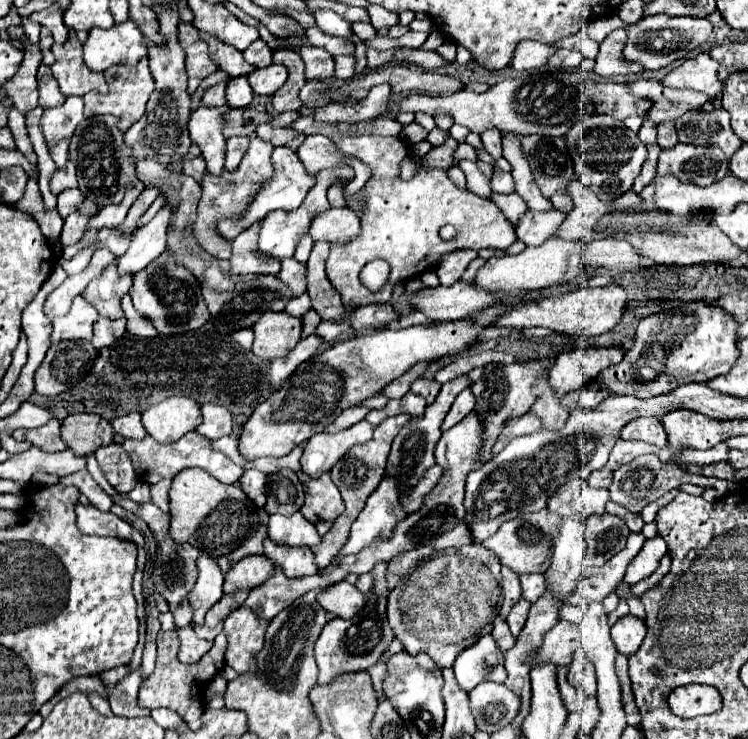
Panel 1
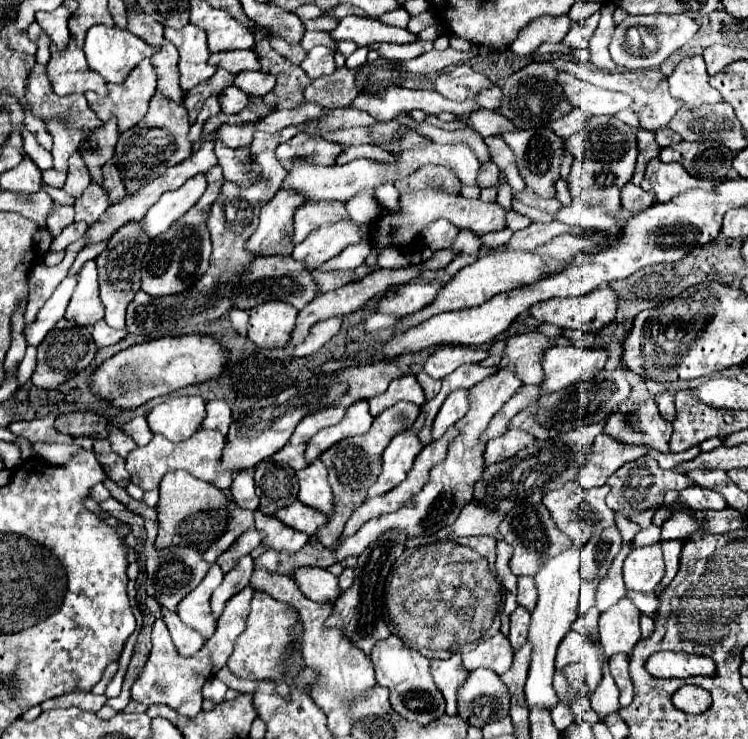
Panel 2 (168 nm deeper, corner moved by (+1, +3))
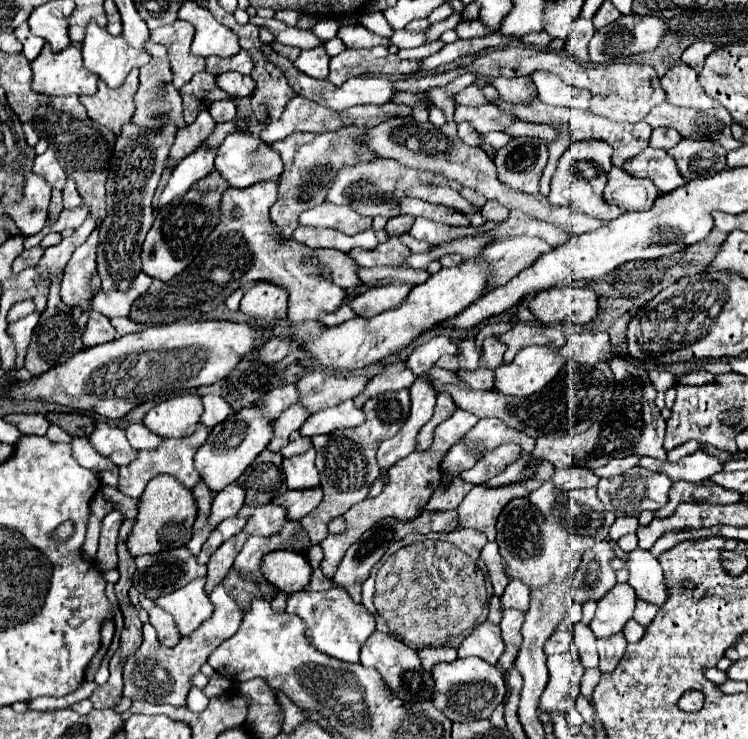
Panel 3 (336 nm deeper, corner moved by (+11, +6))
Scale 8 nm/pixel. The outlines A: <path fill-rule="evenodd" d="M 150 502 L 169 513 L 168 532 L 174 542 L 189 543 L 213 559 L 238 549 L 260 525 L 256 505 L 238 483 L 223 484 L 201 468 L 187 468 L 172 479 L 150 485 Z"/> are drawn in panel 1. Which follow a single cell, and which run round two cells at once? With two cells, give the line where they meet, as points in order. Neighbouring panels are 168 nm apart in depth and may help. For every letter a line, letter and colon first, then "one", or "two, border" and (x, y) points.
A: two, border (171, 479), (168, 490), (168, 512)

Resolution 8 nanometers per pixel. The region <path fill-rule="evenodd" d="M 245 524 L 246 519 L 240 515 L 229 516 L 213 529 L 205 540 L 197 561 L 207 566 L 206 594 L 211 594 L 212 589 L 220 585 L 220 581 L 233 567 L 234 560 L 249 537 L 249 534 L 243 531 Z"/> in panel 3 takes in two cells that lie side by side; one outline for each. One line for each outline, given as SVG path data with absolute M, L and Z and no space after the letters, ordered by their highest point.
M240 515L229 516L226 520L223 520L216 529L213 529L208 539L205 540L203 548L198 553L197 561L200 564L206 565L214 551L219 546L222 546L228 538L243 531L245 524L246 519L240 517Z
M240 531L239 534L228 538L222 546L219 546L217 550L214 551L212 557L210 557L206 564L206 594L211 594L212 589L214 589L216 585L220 585L220 581L224 579L224 576L226 576L230 568L233 567L234 560L238 557L248 537L249 534L247 532Z

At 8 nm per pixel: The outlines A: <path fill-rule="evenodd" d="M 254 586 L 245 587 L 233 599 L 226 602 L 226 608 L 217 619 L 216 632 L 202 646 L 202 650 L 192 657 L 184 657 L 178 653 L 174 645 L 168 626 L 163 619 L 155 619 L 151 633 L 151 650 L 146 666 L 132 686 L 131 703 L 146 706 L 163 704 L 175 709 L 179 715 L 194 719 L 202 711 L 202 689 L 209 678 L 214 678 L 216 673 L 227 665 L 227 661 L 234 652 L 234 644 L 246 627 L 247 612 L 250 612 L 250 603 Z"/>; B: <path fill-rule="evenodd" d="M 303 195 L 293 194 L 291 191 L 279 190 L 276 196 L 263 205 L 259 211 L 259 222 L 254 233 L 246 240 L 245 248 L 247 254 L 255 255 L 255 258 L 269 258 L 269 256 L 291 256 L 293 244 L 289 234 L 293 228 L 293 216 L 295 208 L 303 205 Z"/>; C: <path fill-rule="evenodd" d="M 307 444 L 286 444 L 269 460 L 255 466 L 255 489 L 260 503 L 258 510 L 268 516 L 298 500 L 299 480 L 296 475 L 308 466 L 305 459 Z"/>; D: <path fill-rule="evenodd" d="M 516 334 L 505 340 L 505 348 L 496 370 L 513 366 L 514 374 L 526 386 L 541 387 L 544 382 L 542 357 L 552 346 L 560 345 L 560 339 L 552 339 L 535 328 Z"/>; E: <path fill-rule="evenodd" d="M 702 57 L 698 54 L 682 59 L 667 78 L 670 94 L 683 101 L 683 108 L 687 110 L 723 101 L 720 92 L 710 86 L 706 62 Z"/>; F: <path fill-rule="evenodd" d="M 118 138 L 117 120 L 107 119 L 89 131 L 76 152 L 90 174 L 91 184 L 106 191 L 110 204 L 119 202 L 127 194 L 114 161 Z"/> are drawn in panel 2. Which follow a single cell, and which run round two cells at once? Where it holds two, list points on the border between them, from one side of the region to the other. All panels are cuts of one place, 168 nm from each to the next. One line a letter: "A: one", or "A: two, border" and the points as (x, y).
A: one
B: one
C: two, border (268, 460), (287, 464), (295, 472)
D: one
E: one
F: two, border (113, 161), (111, 160), (102, 168), (101, 186)

